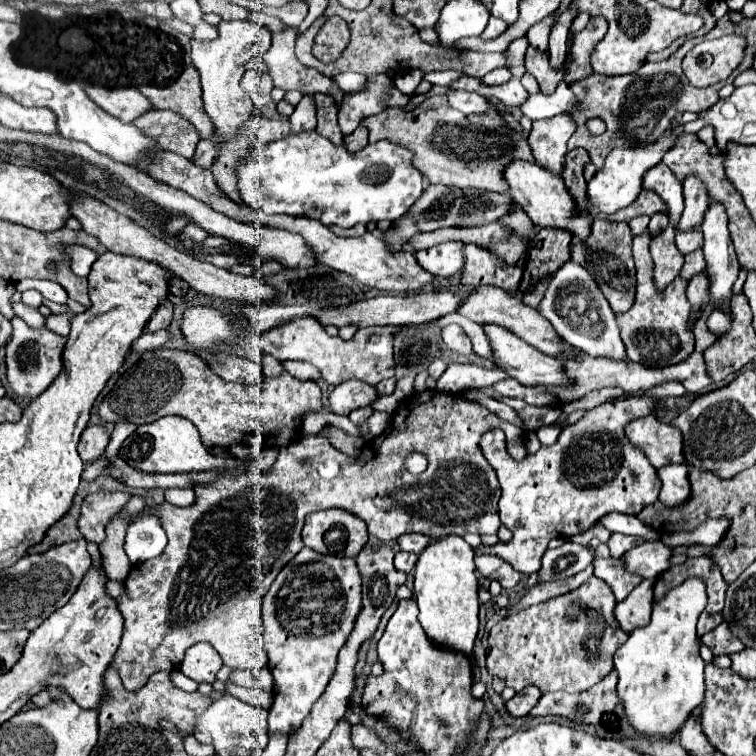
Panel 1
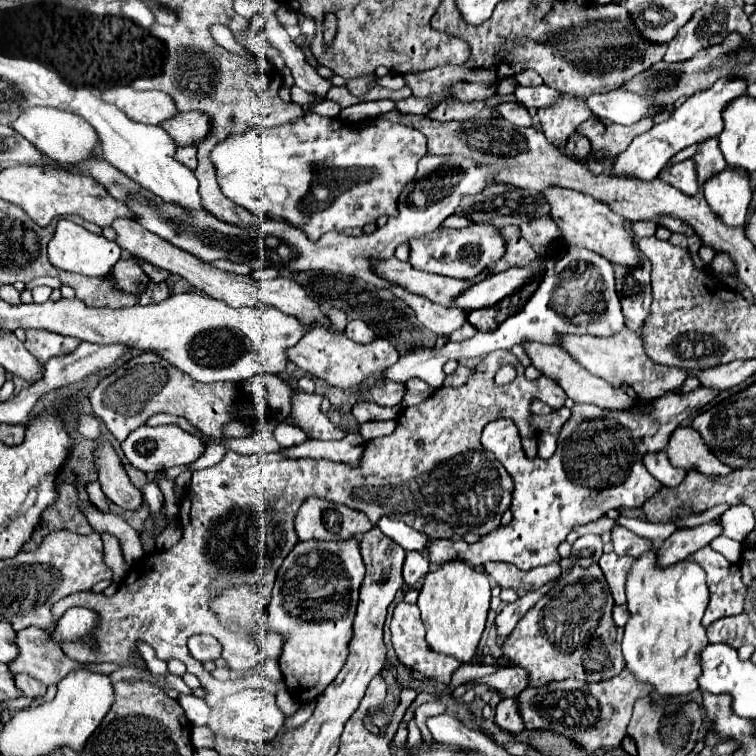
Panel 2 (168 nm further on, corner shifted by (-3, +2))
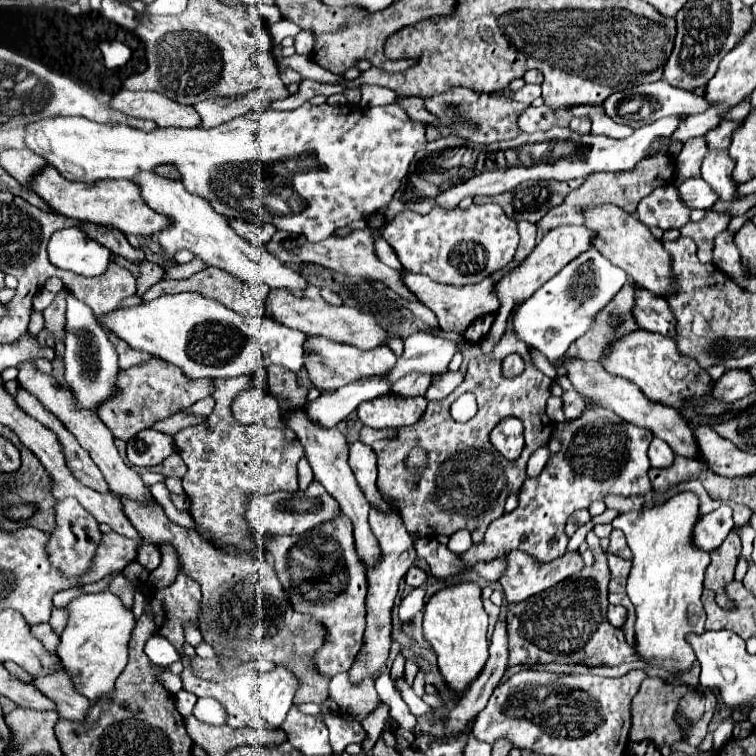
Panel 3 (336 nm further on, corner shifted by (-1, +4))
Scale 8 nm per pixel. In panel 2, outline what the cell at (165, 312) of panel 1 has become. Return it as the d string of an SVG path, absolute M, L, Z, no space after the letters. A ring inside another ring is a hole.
M149 282L147 284L147 288L145 288L145 292L141 292L141 296L139 296L139 304L155 304L155 302L161 302L161 300L165 300L169 296L169 288L167 288L167 284L165 282Z

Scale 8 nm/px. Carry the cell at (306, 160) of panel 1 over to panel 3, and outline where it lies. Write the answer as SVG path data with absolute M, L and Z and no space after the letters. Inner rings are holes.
M303 104L301 108L291 110L291 112L279 112L279 110L247 112L245 116L233 118L231 122L225 122L219 128L209 128L209 130L203 130L203 128L157 128L153 132L143 132L143 130L137 130L131 126L103 126L103 124L91 122L87 118L81 118L81 116L53 116L53 118L45 118L45 120L39 120L39 122L25 126L25 144L35 154L43 156L47 160L47 164L57 168L59 174L63 174L63 178L77 180L77 182L95 182L101 178L127 178L127 180L131 180L135 174L139 174L143 170L153 170L159 164L171 162L179 168L181 180L187 186L187 190L207 198L211 202L211 206L219 214L223 214L225 218L241 218L241 220L255 222L255 224L271 222L279 230L287 230L291 234L303 234L303 236L307 236L309 242L319 242L323 238L329 238L337 228L343 228L355 220L363 220L375 212L381 212L387 206L387 202L391 202L395 190L399 188L399 182L407 174L409 162L415 158L417 150L427 146L427 140L425 140L425 126L419 122L411 122L399 104L375 106L375 108L363 108L363 110L355 108L355 106L331 108L327 104L319 104L319 106Z

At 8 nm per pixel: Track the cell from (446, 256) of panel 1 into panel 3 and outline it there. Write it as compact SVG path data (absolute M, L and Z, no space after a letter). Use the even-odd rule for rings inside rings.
M471 204L467 210L439 210L435 208L427 216L415 212L401 212L385 228L383 238L393 246L405 270L427 274L435 282L443 284L475 284L485 276L501 270L513 260L519 244L517 224L509 220L497 204Z

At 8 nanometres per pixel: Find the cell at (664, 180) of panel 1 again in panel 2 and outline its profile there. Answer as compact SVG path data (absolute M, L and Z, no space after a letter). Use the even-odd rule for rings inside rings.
M693 158L685 160L685 162L679 162L679 164L663 170L659 178L663 182L679 188L681 192L685 192L689 196L695 196L701 190L699 180L697 180L697 170L695 170L695 160Z

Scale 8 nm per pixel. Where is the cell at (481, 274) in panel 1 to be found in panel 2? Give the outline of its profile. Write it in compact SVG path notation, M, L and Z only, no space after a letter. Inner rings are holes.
M505 226L501 230L501 234L505 236L505 242L507 242L507 252L505 256L495 262L493 266L489 266L487 272L505 272L509 268L515 268L515 266L527 266L531 264L535 258L537 258L537 252L533 250L533 246L521 236L521 230L519 226Z

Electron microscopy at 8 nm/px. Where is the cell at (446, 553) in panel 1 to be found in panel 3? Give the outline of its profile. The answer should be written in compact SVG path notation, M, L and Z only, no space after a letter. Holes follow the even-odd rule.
M459 582L445 586L443 590L429 596L423 610L423 638L431 644L437 654L437 664L445 682L463 692L469 682L477 678L483 664L489 658L487 652L487 612L481 604L481 588L475 582Z

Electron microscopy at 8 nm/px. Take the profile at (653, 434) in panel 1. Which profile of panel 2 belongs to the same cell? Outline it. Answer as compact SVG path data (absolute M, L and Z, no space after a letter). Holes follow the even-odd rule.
M681 426L671 434L671 440L667 444L667 456L673 466L683 470L699 470L703 474L711 476L725 476L733 472L727 464L721 464L709 448L705 448L705 442L701 440L701 434L691 426Z

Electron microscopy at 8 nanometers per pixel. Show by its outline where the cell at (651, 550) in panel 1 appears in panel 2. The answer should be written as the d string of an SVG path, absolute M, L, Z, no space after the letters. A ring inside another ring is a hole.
M713 518L705 524L699 524L695 528L685 528L685 530L675 530L663 546L657 548L657 558L661 566L671 566L675 562L681 562L689 558L693 552L705 548L711 544L721 534L721 520Z

